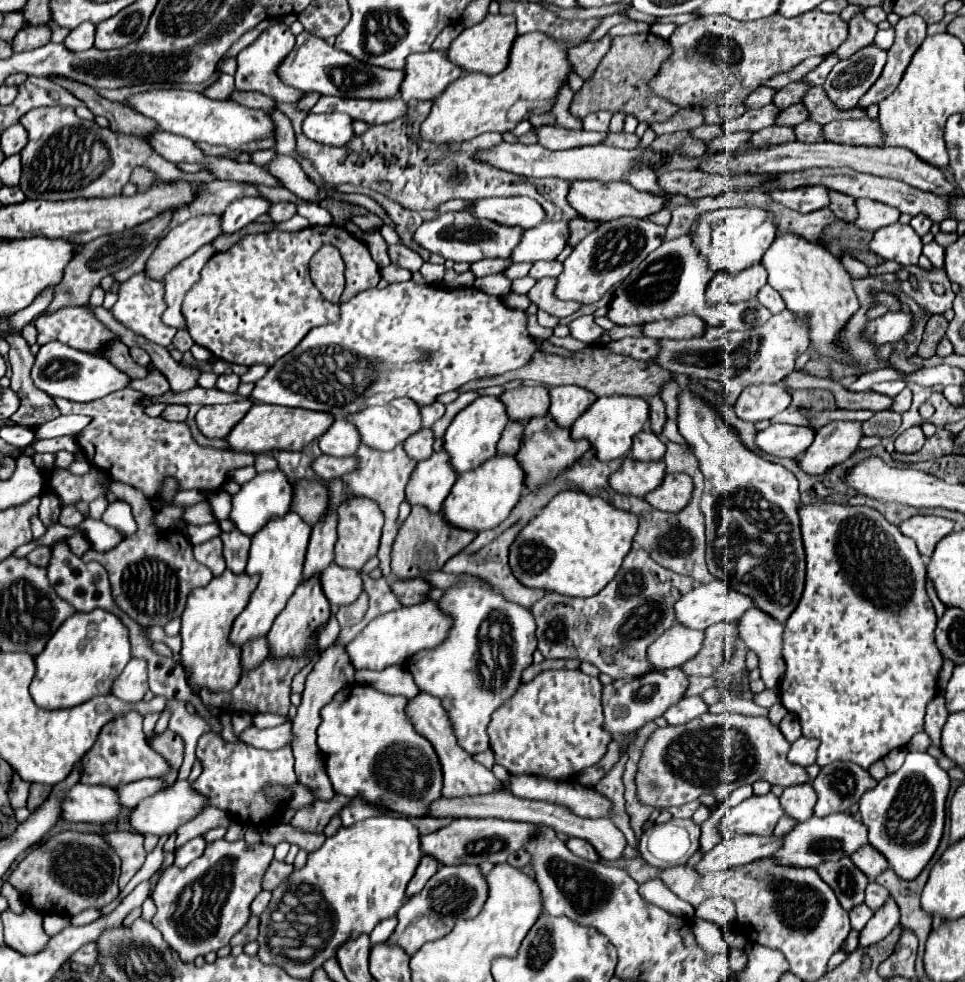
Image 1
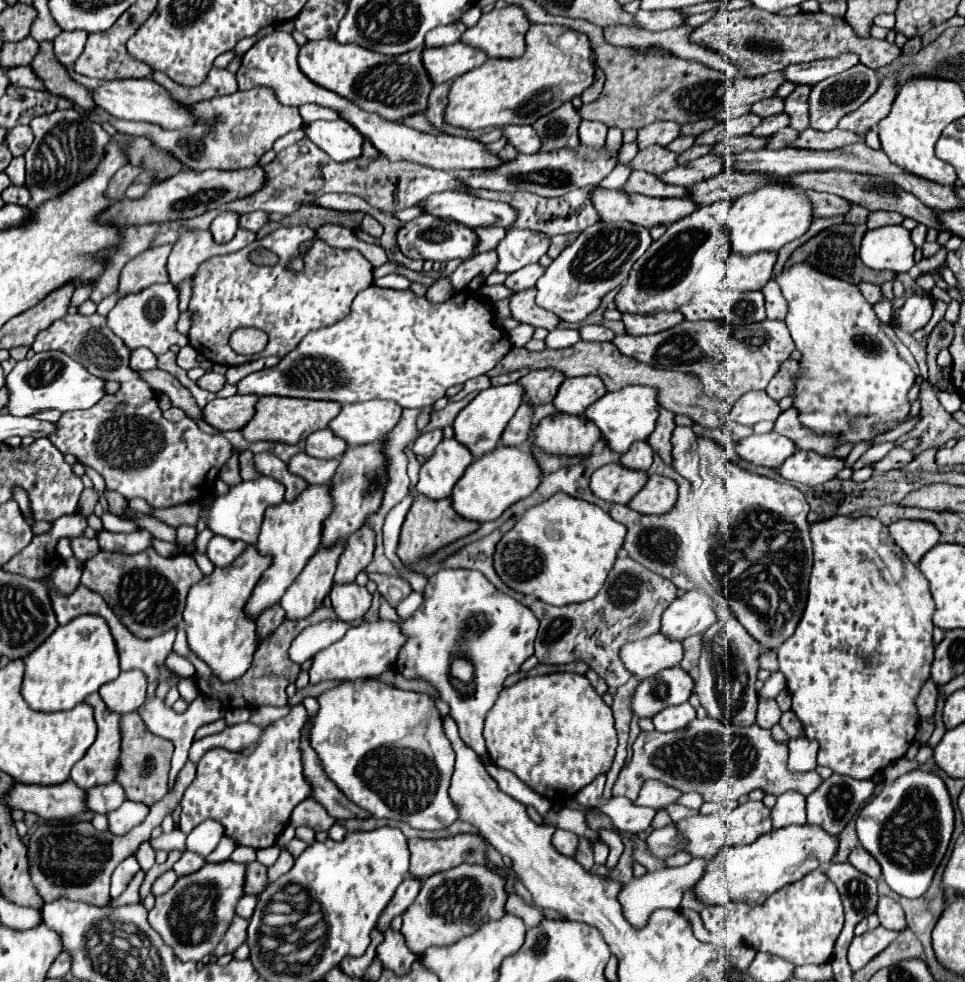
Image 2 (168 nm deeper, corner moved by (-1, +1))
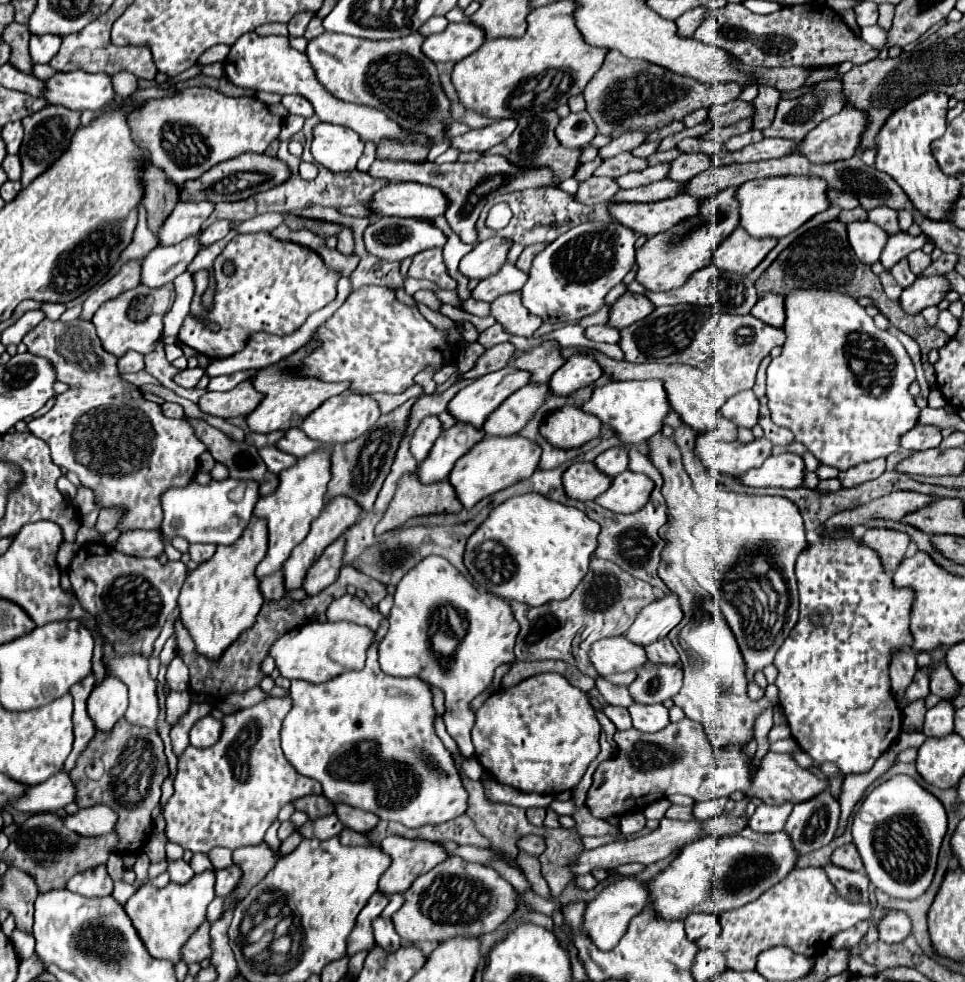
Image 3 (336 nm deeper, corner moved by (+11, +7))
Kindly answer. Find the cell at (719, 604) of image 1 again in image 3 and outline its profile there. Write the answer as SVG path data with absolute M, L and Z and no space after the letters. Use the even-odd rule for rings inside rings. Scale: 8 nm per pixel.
M671 593L643 607L635 623L625 633L625 637L637 645L647 647L649 643L665 637L673 627L681 623L681 619L683 619L681 603L677 601L677 595Z

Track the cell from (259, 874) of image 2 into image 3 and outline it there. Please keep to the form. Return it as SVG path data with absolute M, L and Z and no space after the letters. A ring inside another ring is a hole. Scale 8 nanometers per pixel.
M231 865L227 869L217 871L217 883L215 883L217 895L223 895L223 897L229 895L237 887L239 881L241 881L241 869L237 865Z

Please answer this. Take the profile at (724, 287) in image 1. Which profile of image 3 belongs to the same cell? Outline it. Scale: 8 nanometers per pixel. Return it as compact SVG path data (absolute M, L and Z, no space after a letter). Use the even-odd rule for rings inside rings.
M737 227L727 241L723 241L715 251L715 265L721 271L747 275L751 273L765 255L777 245L775 239L755 239L749 237L741 227Z

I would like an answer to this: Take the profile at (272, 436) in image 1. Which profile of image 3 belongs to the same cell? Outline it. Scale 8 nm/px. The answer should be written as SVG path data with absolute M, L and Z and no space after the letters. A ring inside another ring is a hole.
M307 343L303 349L299 349L297 353L293 353L291 357L283 359L281 363L277 365L271 365L271 367L265 367L257 373L257 377L253 379L253 385L259 393L263 393L263 401L257 405L257 409L253 413L247 415L247 425L251 431L257 431L257 433L271 433L271 431L287 431L291 427L299 427L301 421L313 413L323 401L327 401L329 397L333 395L339 395L343 391L347 391L349 383L325 383L325 381L319 381L319 379L309 379L309 377L289 377L289 371L287 367L293 367L293 363L299 365L301 357L305 351L309 351L309 345L313 343Z

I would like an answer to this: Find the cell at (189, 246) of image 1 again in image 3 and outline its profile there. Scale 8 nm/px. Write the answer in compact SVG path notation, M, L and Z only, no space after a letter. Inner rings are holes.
M133 259L133 261L127 261L109 281L105 281L103 285L99 285L89 297L87 301L83 303L83 313L81 313L81 319L91 319L95 309L103 303L103 301L109 301L113 297L117 297L119 293L127 291L127 289L133 289L141 285L141 261Z

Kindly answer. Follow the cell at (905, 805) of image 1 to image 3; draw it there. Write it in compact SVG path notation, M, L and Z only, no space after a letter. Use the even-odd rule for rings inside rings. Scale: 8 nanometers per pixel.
M895 775L877 785L853 817L853 843L863 859L869 881L899 899L917 899L931 885L941 841L947 831L943 803L909 775Z

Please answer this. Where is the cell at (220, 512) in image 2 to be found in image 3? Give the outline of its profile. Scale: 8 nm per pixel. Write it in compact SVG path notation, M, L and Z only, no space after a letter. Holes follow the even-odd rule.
M211 481L209 485L189 483L187 487L169 489L163 493L163 523L161 531L173 539L173 537L185 537L189 543L213 543L213 545L231 545L235 543L245 527L249 525L251 511L255 503L259 501L257 493L257 481ZM231 491L241 491L241 497L231 499Z

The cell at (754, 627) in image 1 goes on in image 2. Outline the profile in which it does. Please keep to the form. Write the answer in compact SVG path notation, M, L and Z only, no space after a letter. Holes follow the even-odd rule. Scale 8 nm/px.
M773 673L773 675L765 681L765 685L763 685L763 689L759 691L759 695L765 697L765 699L775 699L783 689L785 689L785 677L783 677L781 673Z

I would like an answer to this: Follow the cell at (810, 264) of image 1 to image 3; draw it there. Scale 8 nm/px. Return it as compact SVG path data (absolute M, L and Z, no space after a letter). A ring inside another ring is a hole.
M795 289L789 293L789 297L785 297L785 335L787 341L783 345L783 353L779 357L775 357L771 361L771 365L767 367L767 399L769 399L769 409L771 409L771 419L773 423L777 423L779 427L787 427L793 435L795 441L803 443L821 463L837 467L837 469L849 469L853 465L859 465L863 461L871 461L877 457L887 457L889 453L893 453L899 447L899 435L907 433L909 429L915 427L917 417L919 417L919 409L915 407L915 397L907 391L907 387L911 385L911 381L915 379L915 369L911 363L911 357L907 355L907 351L901 347L899 339L893 337L889 331L881 331L875 327L873 319L865 313L865 309L857 303L855 297L849 297L847 293L839 293L839 291L827 291L827 289Z

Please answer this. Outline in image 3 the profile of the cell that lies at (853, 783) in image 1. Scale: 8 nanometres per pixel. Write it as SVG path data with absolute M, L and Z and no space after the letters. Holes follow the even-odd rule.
M829 789L811 797L811 801L797 803L785 823L785 831L791 835L799 855L827 845L839 829L839 815L839 801Z

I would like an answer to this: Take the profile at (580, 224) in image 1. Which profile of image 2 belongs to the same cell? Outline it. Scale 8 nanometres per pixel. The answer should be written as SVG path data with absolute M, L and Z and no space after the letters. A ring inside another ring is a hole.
M559 235L559 237L553 237L551 239L551 245L549 245L549 251L547 251L547 255L551 257L551 259L555 259L563 249L567 247L567 237L565 235Z

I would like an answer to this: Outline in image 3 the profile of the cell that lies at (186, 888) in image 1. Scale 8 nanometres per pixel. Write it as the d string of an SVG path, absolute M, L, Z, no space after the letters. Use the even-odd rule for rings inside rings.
M207 869L205 873L195 873L185 885L177 885L173 881L161 889L153 887L151 883L143 885L125 903L125 911L129 913L139 937L143 939L145 947L153 957L179 963L185 941L189 941L189 937L205 921L207 905L213 899L215 899L215 869Z

